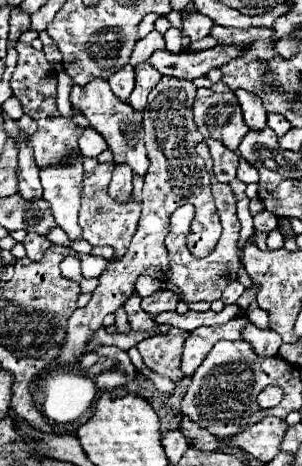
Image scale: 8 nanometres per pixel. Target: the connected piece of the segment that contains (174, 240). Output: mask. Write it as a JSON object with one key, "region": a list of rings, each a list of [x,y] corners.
{"region":[[[200,142],[195,147],[196,153],[204,160],[205,167],[209,172],[211,178],[213,178],[213,199],[215,199],[215,205],[217,205],[217,211],[219,211],[219,217],[221,217],[221,225],[223,225],[223,235],[219,239],[219,243],[215,245],[215,249],[203,257],[203,259],[197,259],[193,253],[189,253],[187,249],[187,235],[189,235],[189,227],[191,227],[191,221],[193,221],[193,205],[183,205],[179,207],[173,215],[171,215],[171,229],[165,237],[165,247],[169,251],[169,271],[171,275],[167,277],[167,283],[179,287],[181,291],[181,301],[183,303],[195,303],[195,301],[215,301],[215,299],[221,299],[221,293],[223,289],[237,281],[237,273],[241,269],[241,261],[239,261],[239,247],[237,247],[237,241],[239,241],[239,219],[237,219],[237,213],[235,213],[235,195],[233,191],[229,189],[227,183],[219,183],[214,177],[212,166],[213,160],[211,158],[209,148],[205,142]]]}

